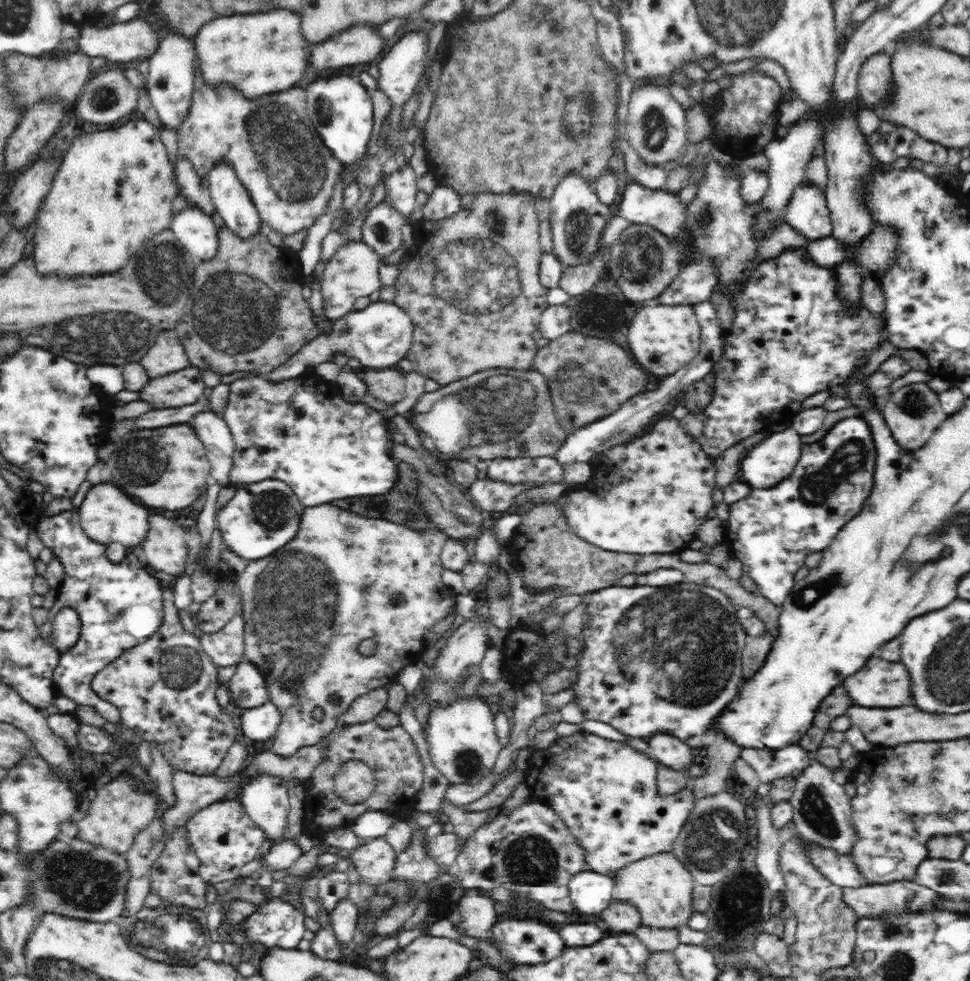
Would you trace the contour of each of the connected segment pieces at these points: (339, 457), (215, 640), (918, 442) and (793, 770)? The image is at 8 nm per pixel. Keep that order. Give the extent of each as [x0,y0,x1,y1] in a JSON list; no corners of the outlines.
[[221,375,399,507],[198,609,245,667],[882,383,946,451],[742,744,810,784]]

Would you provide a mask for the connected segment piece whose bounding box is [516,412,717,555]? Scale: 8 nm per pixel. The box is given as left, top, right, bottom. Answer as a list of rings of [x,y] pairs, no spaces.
[[[665,412],[655,424],[630,442],[602,450],[602,458],[592,464],[594,472],[586,482],[570,485],[557,499],[541,502],[530,499],[516,506],[520,512],[526,512],[536,504],[560,503],[569,528],[585,542],[606,551],[664,555],[670,550],[684,550],[686,544],[697,539],[700,518],[714,506],[712,490],[715,489],[717,470],[698,441],[699,438],[684,432],[678,419]]]

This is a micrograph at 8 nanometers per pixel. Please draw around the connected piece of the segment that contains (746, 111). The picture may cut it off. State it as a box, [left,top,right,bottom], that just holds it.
[707,70,784,159]

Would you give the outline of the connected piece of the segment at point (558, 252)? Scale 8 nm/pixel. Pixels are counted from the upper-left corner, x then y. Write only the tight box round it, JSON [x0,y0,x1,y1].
[550,170,610,268]

